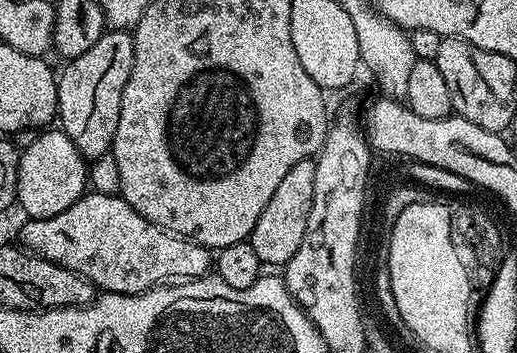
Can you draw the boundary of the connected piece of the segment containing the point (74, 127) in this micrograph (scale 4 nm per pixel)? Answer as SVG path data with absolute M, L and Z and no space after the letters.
M108 30L89 50L69 61L58 78L57 123L72 138L76 150L87 160L107 155L113 149L120 106L128 74L134 65L134 37L126 30Z

